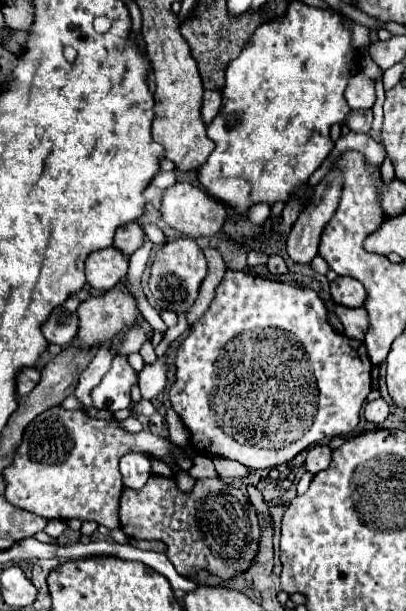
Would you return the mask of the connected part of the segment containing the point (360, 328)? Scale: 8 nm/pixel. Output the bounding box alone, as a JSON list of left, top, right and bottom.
[327,303,369,341]

